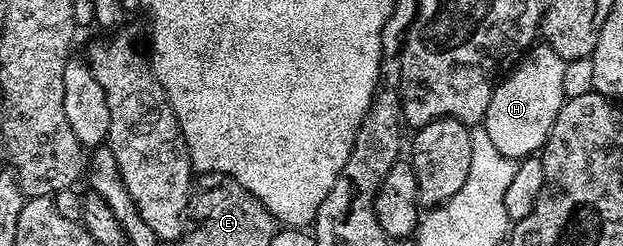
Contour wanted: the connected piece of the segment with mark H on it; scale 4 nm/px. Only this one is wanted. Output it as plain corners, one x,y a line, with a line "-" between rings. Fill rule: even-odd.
538,43
513,66
515,69
507,77
505,74
495,84
484,128
500,155
515,159
532,157
545,145
556,115
560,115
562,104
568,99
564,91
566,62
552,47

